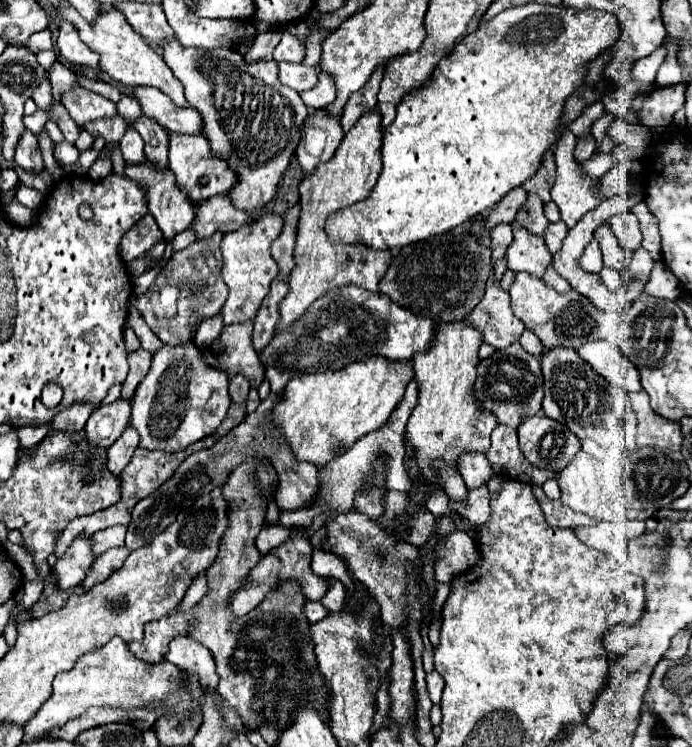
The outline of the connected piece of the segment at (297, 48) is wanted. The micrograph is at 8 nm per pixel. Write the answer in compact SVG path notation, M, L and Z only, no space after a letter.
M284 32L280 44L274 48L272 58L276 62L302 62L302 58L304 58L304 46L298 42L296 36Z

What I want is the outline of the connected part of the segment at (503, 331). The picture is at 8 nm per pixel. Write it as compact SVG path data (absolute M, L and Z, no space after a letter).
M492 276L486 282L484 298L466 316L466 322L472 328L480 330L482 342L490 344L496 350L504 350L516 342L524 330L522 320L518 320L510 308L508 292L504 292Z

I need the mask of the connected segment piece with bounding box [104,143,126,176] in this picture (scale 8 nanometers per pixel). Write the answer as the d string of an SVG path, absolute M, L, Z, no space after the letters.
M106 143L104 148L112 148L112 172L120 174L120 176L126 176L124 174L124 160L122 160L122 154L118 150L118 144Z

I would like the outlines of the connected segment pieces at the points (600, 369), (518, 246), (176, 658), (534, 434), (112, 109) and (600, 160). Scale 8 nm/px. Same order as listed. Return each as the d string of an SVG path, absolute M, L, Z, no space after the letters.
M594 340L584 344L578 352L600 376L620 386L624 392L642 390L638 370L626 360L626 356L622 356L622 352L616 346L604 340Z
M512 224L514 240L506 252L508 268L516 272L528 272L534 276L542 276L546 266L552 262L552 256L544 244L542 236L534 236L526 232L520 224Z
M178 636L170 642L166 660L176 664L178 668L190 670L200 676L202 684L208 688L218 686L218 674L214 668L214 656L210 656L210 650L204 644L198 644L196 640L190 640L190 636Z
M536 414L526 416L518 426L520 450L528 462L538 468L560 472L580 450L580 438L564 424Z
M76 88L72 92L66 92L62 96L62 104L70 112L70 116L84 126L86 122L98 120L98 118L110 118L116 112L116 104L106 100L104 96L98 96L86 88Z
M610 154L610 156L592 156L590 160L586 160L584 164L582 164L582 170L588 174L588 176L592 176L592 178L602 178L610 168L614 168L616 166L616 158L614 158L614 154Z

